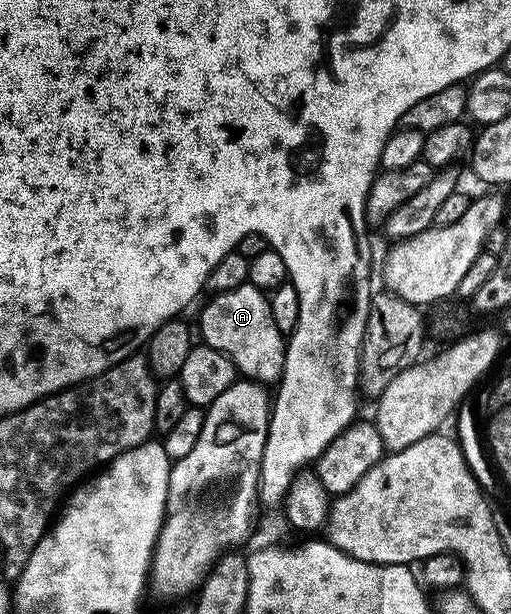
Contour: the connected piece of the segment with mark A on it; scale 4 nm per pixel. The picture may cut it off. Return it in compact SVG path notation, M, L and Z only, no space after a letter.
M249 284L220 291L215 298L208 299L206 307L199 312L198 326L201 341L228 356L243 379L263 384L281 379L287 339L280 328L276 328L269 297L263 291Z

